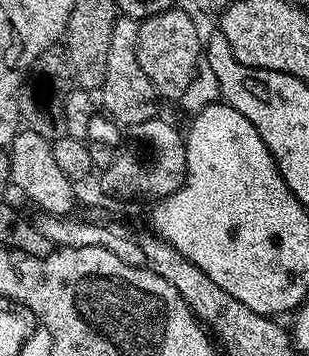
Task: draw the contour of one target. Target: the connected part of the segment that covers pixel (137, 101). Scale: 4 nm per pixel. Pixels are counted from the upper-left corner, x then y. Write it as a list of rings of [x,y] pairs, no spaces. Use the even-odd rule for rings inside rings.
[[[118,16],[115,28],[111,28],[111,48],[107,48],[107,72],[99,87],[99,102],[105,105],[105,110],[117,122],[122,122],[125,128],[135,124],[143,124],[143,120],[158,117],[159,99],[153,91],[151,80],[143,76],[143,68],[139,68],[137,55],[137,28],[136,18]]]

